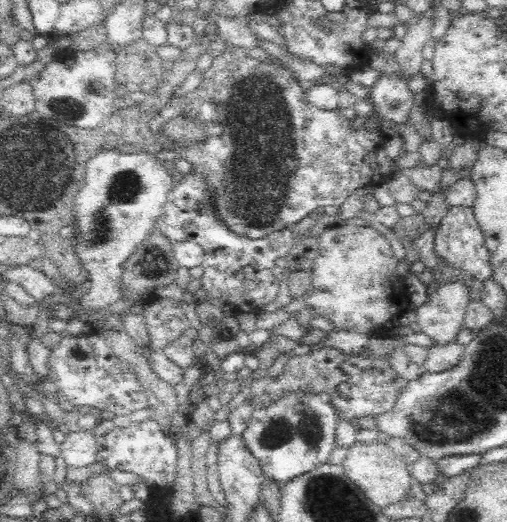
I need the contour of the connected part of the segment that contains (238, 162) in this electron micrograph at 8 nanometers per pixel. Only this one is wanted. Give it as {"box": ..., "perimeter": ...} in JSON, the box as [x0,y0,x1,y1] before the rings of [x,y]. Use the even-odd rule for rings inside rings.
{"box":[150,46,387,240],"perimeter":[[[227,46],[220,55],[213,58],[213,63],[209,69],[206,69],[202,73],[203,77],[201,78],[201,82],[195,90],[182,96],[173,97],[172,100],[162,107],[152,120],[150,120],[150,131],[152,134],[155,134],[168,120],[172,120],[172,118],[177,118],[178,116],[187,116],[188,118],[203,123],[218,121],[218,123],[226,126],[226,132],[228,132],[228,136],[230,136],[232,142],[234,142],[234,154],[230,156],[230,162],[226,164],[226,168],[224,168],[224,156],[212,156],[212,152],[186,152],[186,161],[190,162],[192,165],[192,173],[196,173],[196,175],[200,175],[206,179],[208,187],[212,189],[211,200],[214,200],[217,217],[230,228],[232,232],[243,237],[250,237],[252,240],[263,239],[268,236],[268,234],[272,234],[272,232],[290,227],[316,209],[321,209],[324,206],[340,207],[348,196],[351,196],[358,188],[373,185],[377,182],[374,175],[376,171],[375,155],[379,150],[385,149],[387,136],[381,130],[368,132],[364,125],[353,132],[351,128],[349,128],[351,121],[344,116],[341,108],[339,110],[320,110],[318,107],[314,106],[314,104],[308,100],[307,91],[304,89],[302,83],[298,81],[298,78],[292,75],[292,71],[279,59],[275,62],[260,61],[248,56],[247,50],[244,50],[242,47]],[[280,172],[284,172],[284,174],[288,174],[288,176],[284,176],[284,178],[278,180]]]}

